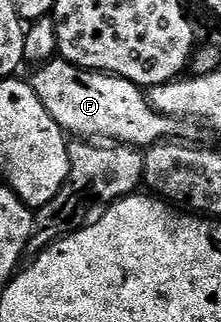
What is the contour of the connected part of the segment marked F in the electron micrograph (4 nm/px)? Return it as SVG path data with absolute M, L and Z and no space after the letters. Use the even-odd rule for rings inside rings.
M62 57L48 59L46 63L34 68L35 76L29 79L32 89L37 93L41 105L57 121L59 128L71 137L86 137L88 140L114 141L127 143L130 147L150 149L156 143L170 140L181 127L180 120L162 115L150 104L144 88L131 83L120 75L108 75L106 71L86 71L84 67L73 65Z

